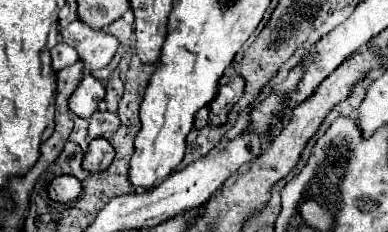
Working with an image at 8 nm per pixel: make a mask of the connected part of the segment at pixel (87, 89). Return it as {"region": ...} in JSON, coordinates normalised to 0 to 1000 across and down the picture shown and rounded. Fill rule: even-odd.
{"region":[[[237,319],[216,328],[216,345],[201,362],[191,414],[180,422],[180,474],[206,500],[206,509],[232,509],[247,474],[253,474],[253,448],[268,431],[273,414],[273,379],[268,362],[242,336]]]}

